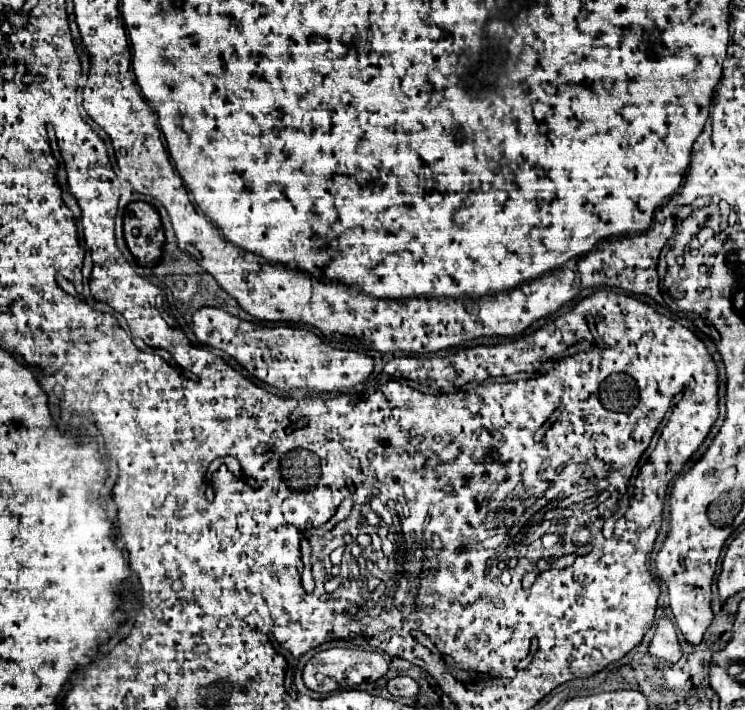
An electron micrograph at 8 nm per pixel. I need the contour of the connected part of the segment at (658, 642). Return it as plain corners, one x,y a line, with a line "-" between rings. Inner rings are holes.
662,617
656,625
656,633
650,641
650,647
648,647
650,655
652,657
658,657
658,659
666,659
666,661
672,661
676,663
682,655
680,651
680,643
678,643
678,635
676,635
676,629
672,625
672,621
668,617

